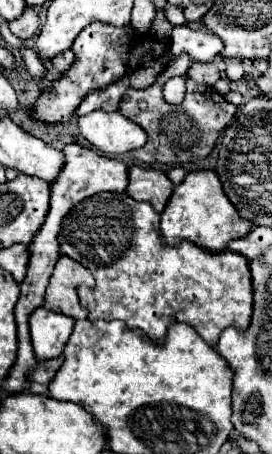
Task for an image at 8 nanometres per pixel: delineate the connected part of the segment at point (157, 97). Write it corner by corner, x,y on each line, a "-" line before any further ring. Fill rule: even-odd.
183,54
181,58
175,60
175,64
165,68
165,72
157,78
157,82
151,88
147,88
147,90
129,88
125,92
125,98
121,100
119,112
123,116
127,116
129,120
133,120
135,124
139,124
147,132
147,144
141,150
133,150
135,158
141,158
143,152
149,152
149,154
173,152
177,164
189,164
189,162
207,158
213,152
215,142
221,136
221,132
225,130
225,126
237,114
237,106
227,102
217,90
213,90
209,86
197,86
197,82
193,82
191,78
187,78
185,100
179,106
167,104
165,98
163,98
163,84
173,76
187,76
189,66
191,66
191,60
189,60
187,54

